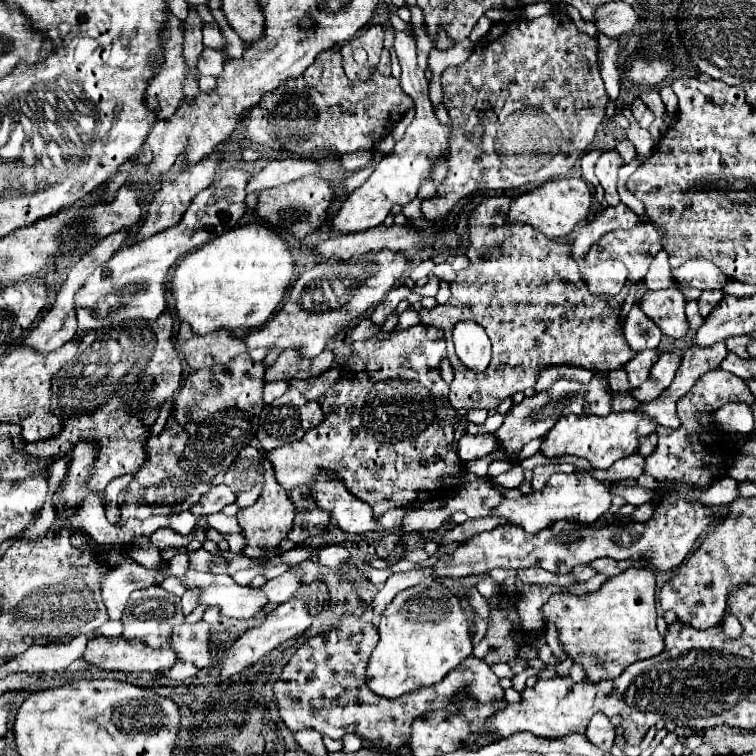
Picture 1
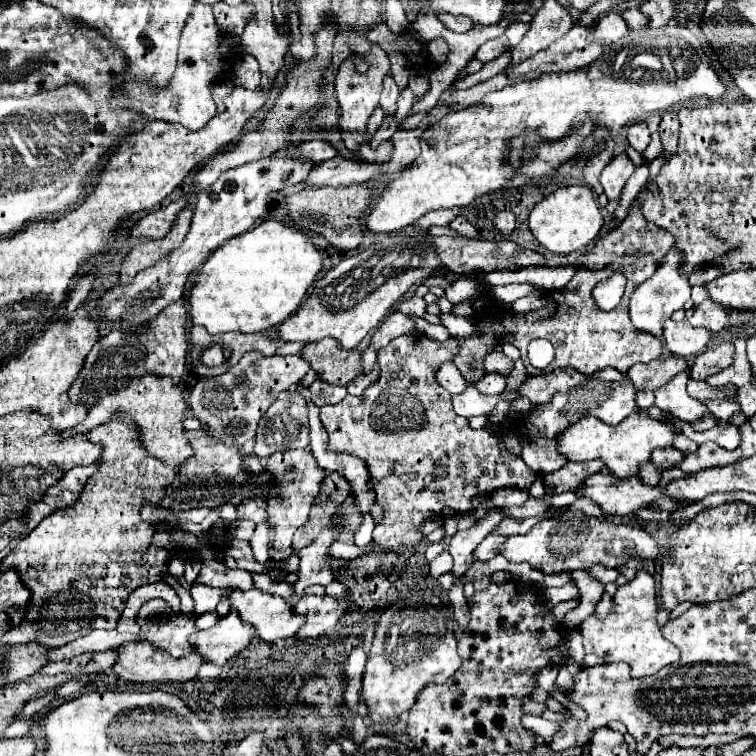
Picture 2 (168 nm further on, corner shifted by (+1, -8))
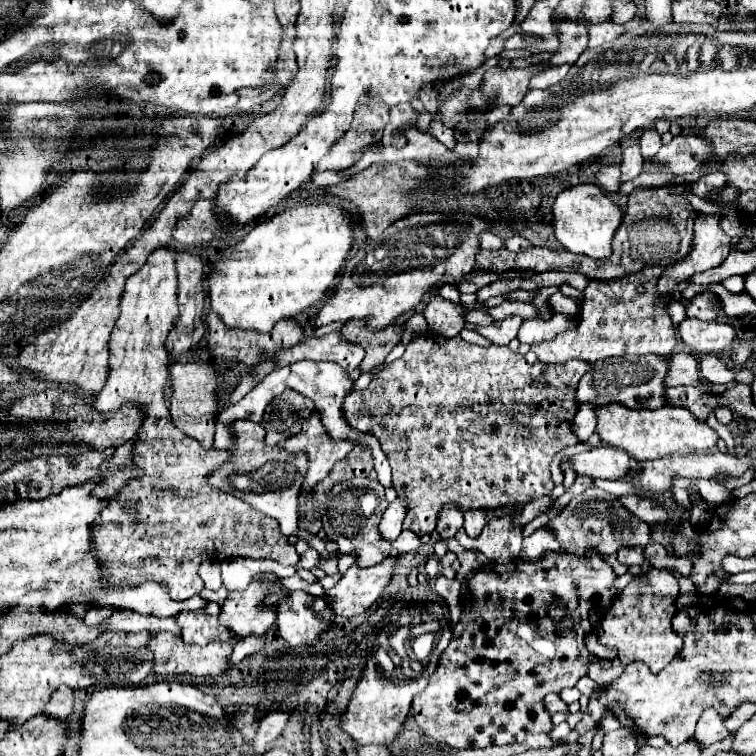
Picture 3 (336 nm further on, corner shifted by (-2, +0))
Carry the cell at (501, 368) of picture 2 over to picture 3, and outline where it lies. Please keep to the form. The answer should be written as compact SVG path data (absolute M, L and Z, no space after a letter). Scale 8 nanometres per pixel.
M436 333L416 335L406 345L406 351L404 351L402 359L392 361L390 365L386 365L386 369L382 369L378 375L374 375L366 389L350 391L346 395L342 411L344 411L344 419L346 419L348 425L358 429L360 433L376 435L376 439L380 441L384 453L388 455L388 461L392 465L394 489L398 491L400 497L404 497L404 501L408 501L406 521L404 521L402 529L414 531L418 537L422 537L422 535L434 531L438 513L448 503L460 507L462 511L466 511L466 509L486 509L486 511L490 511L490 509L498 509L502 505L518 503L518 507L514 507L514 511L520 511L530 499L550 495L550 491L554 489L554 483L552 483L552 477L550 477L552 457L558 451L562 451L564 447L572 447L572 445L578 443L578 439L570 431L570 423L572 423L574 413L578 411L576 399L574 399L576 385L578 385L580 377L588 371L588 367L590 365L586 361L580 361L580 359L572 359L566 365L548 365L548 363L540 363L540 361L536 361L534 365L528 365L526 359L518 351L510 351L508 347L498 347L498 345L480 347L480 345L472 345L472 343L460 339L458 335L456 337L442 337L442 335L436 335Z

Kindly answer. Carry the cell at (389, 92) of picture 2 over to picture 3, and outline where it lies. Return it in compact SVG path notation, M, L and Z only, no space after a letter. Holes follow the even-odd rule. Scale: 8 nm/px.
M394 105L390 109L389 121L386 123L386 129L384 129L384 135L382 135L382 143L402 147L406 143L406 137L404 137L402 129L414 127L416 121L418 121L418 113L410 105ZM396 129L402 131L402 135L398 139L394 139L394 135L392 135Z

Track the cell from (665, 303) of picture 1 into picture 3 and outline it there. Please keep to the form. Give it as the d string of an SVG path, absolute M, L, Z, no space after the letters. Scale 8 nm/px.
M686 317L678 325L678 333L682 343L696 353L712 353L712 351L728 351L732 339L736 337L736 329L718 321L700 321Z

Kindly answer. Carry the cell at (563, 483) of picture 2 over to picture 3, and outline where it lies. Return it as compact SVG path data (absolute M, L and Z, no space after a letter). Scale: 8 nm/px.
M594 447L590 451L572 455L568 463L560 463L562 473L566 473L570 467L574 469L576 477L592 477L592 479L622 479L630 467L636 463L630 461L630 457L616 447Z

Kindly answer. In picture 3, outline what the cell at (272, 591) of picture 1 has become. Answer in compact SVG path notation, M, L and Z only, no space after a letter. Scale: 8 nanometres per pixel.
M354 477L350 481L338 483L328 493L326 513L322 515L326 537L338 545L338 555L356 553L356 565L370 567L384 561L392 553L390 543L382 541L378 535L378 523L388 507L384 499L384 487L378 481L370 481L366 477Z

